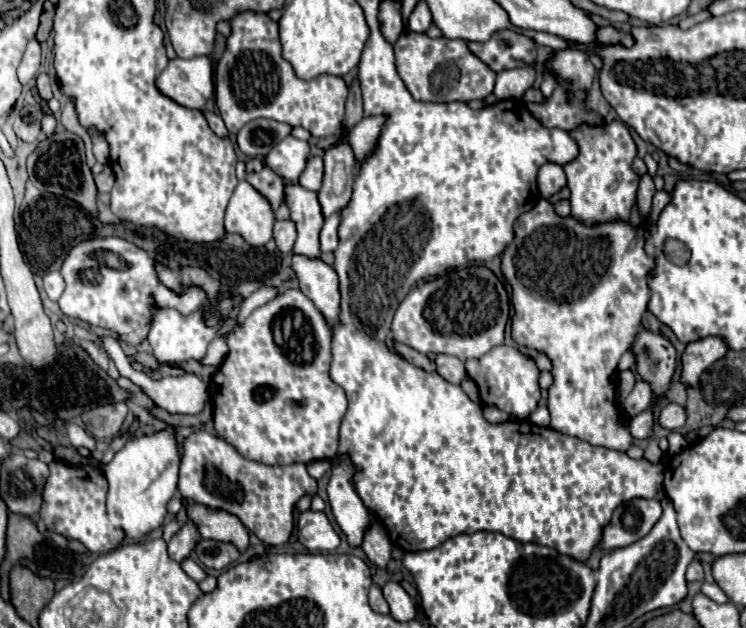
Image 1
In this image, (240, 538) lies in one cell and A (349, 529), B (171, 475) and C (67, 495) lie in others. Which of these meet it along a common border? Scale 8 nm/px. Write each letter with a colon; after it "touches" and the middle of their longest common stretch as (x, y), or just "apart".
A: apart
B: apart
C: apart

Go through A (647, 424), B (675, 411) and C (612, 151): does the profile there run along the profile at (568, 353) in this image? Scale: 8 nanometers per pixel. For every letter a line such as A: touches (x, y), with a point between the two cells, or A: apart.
A: touches (629, 431)
B: apart
C: touches (597, 223)

